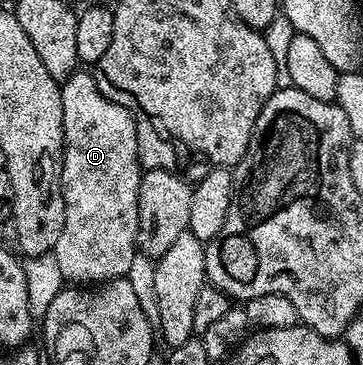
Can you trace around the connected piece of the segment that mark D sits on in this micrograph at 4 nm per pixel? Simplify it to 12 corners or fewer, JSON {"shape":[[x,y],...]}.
{"shape":[[91,73],[62,83],[68,284],[138,253],[132,113]]}

